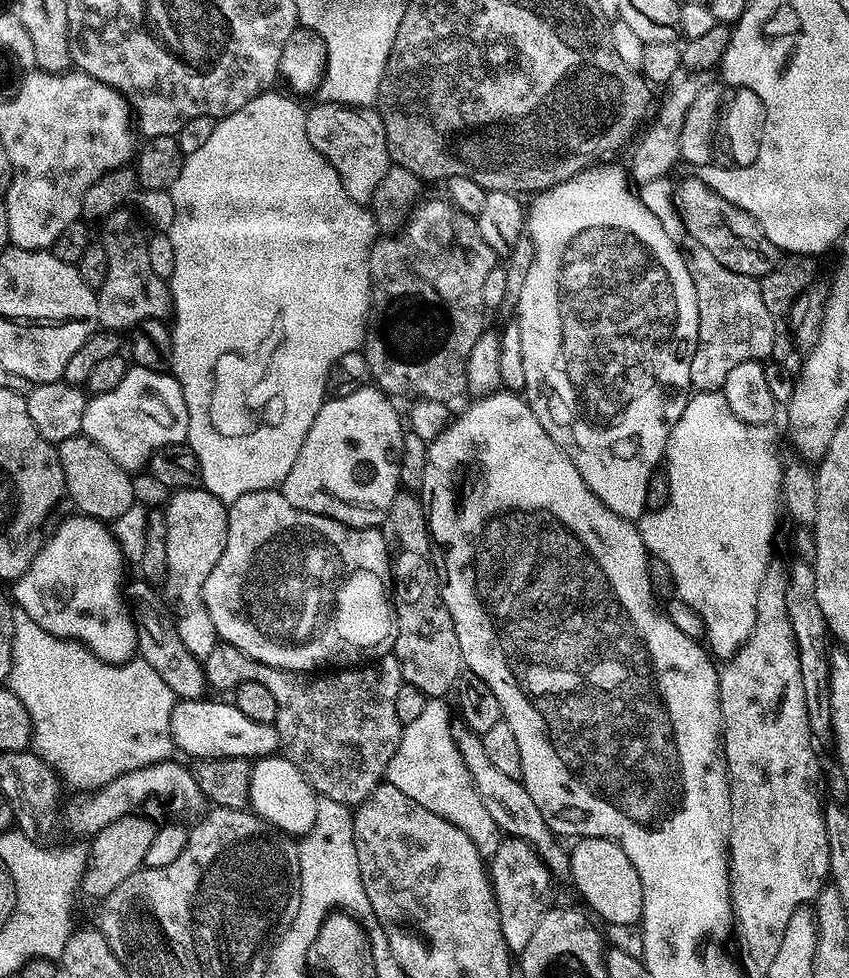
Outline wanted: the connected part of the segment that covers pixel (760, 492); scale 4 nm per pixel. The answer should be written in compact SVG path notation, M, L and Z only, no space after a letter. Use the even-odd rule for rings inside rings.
M723 391L696 392L689 395L686 410L682 410L682 418L678 418L678 422L674 422L674 430L670 430L670 438L664 451L666 471L670 482L670 498L666 502L666 506L653 512L645 511L638 521L640 537L644 545L647 546L649 553L662 558L662 562L666 562L666 566L670 566L670 574L674 574L674 586L678 599L686 602L686 606L690 606L703 618L706 644L711 655L716 658L719 656L724 656L723 658L732 657L737 649L744 644L750 630L754 628L754 618L758 606L758 586L762 586L766 566L774 556L772 535L776 532L776 515L781 515L782 512L780 494L782 459L780 460L779 454L776 453L776 436L771 432L772 430L767 424L747 424L742 418L738 418L738 414L734 414L734 410L730 410L730 402L726 402Z

